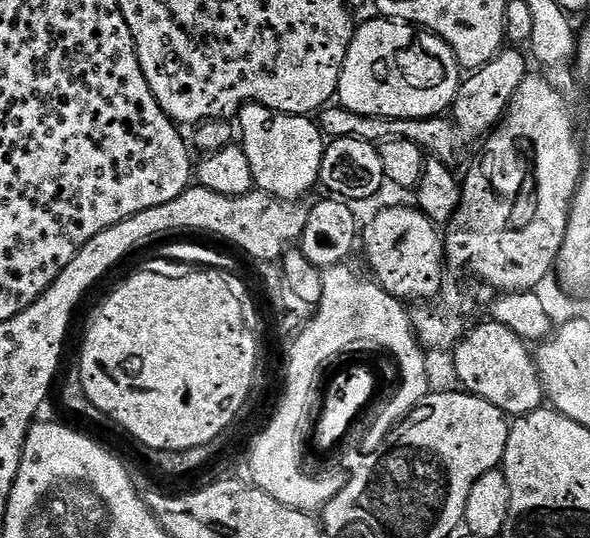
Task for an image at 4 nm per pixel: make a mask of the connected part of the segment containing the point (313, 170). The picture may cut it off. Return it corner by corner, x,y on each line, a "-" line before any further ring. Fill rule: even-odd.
244,104
237,113
237,132
241,137
245,158
249,158
249,167
253,169
255,188
258,191
268,192
270,196
276,196
281,201
298,201
311,187
319,184
325,137
311,116
278,112
260,104

